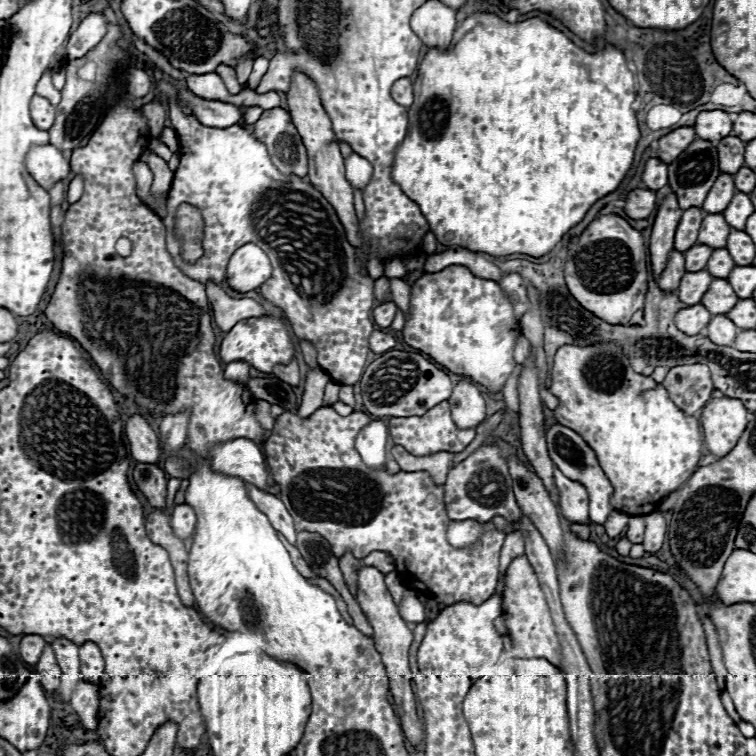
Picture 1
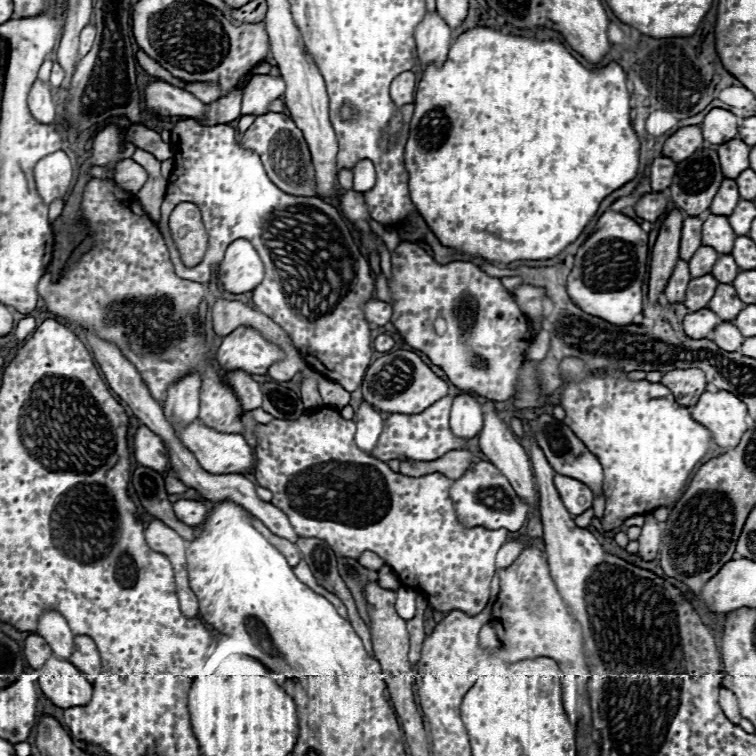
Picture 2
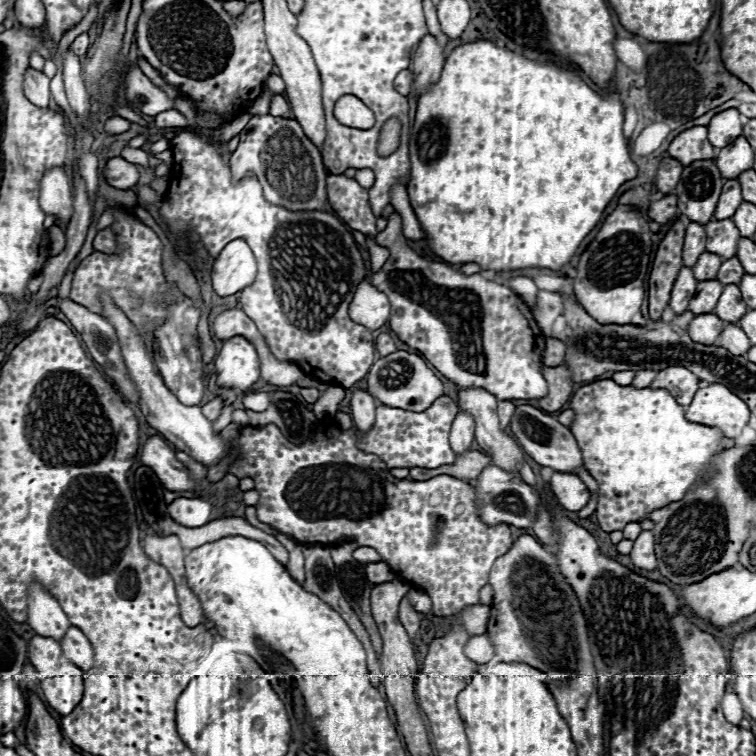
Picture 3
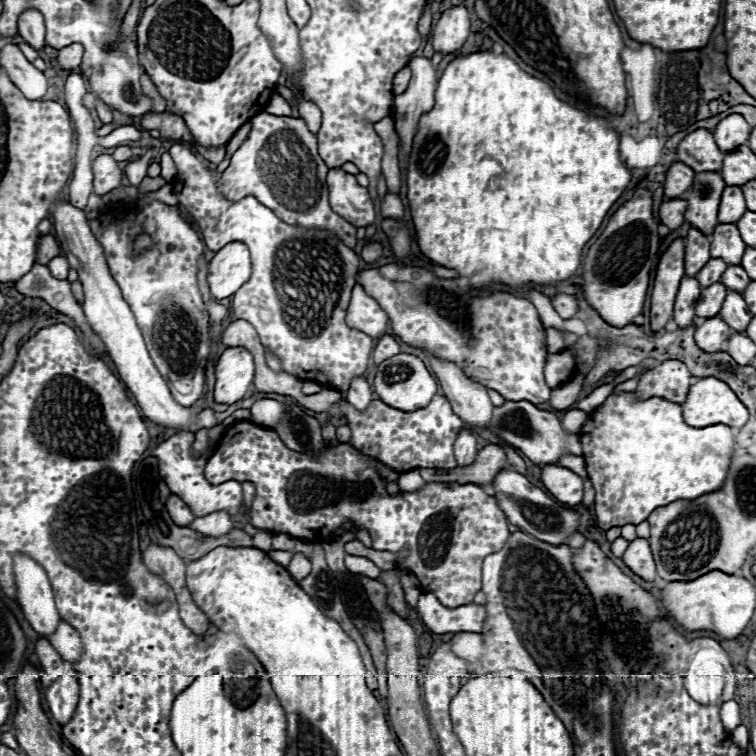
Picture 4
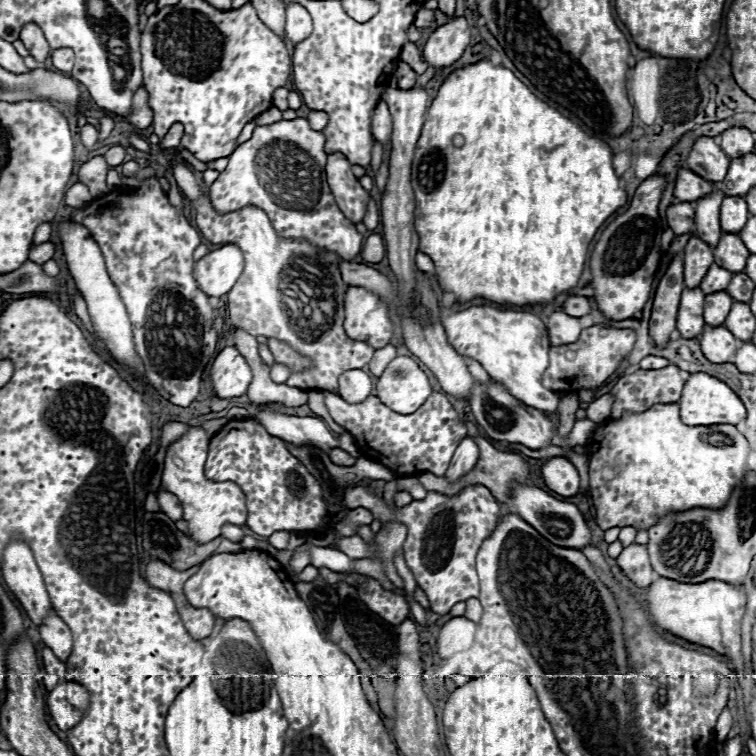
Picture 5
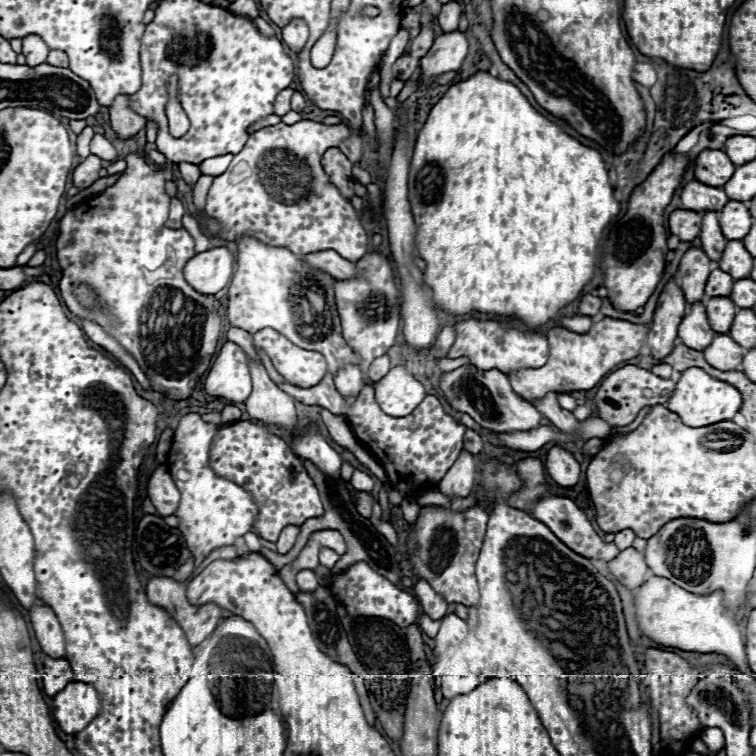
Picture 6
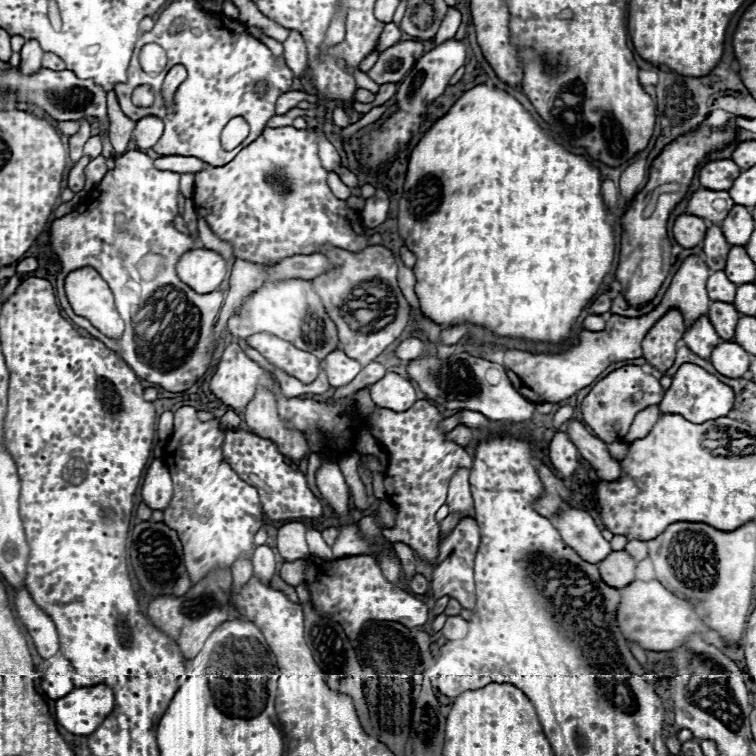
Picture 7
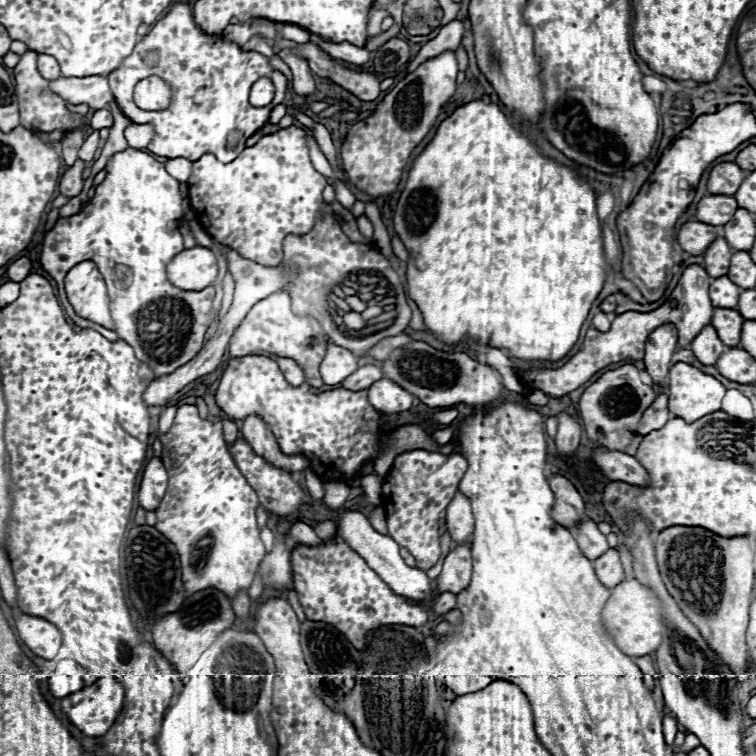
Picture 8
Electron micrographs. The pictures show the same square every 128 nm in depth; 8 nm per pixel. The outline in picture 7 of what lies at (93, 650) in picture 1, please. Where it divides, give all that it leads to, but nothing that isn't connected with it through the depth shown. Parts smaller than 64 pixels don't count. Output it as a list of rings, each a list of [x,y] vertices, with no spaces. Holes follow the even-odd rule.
[[[24,588],[16,592],[16,610],[22,624],[30,632],[40,656],[52,658],[58,652],[58,632],[52,618],[34,604],[34,600]]]

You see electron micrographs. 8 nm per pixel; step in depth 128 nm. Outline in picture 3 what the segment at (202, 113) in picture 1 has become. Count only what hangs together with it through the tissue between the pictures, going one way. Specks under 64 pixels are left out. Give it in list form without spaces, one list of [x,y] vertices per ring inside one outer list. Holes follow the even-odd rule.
[[[130,66],[126,74],[126,102],[146,116],[158,116],[160,112],[174,108],[174,98],[170,98],[162,88],[156,88],[138,66]]]

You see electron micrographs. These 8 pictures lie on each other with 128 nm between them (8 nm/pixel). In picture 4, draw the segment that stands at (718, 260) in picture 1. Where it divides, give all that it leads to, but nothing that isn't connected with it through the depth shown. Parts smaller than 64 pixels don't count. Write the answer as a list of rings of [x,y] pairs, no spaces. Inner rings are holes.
[[[730,264],[724,272],[724,276],[720,278],[720,282],[730,288],[730,290],[736,290],[736,292],[744,292],[746,284],[750,282],[748,274],[744,272],[744,268],[740,268],[740,264]]]

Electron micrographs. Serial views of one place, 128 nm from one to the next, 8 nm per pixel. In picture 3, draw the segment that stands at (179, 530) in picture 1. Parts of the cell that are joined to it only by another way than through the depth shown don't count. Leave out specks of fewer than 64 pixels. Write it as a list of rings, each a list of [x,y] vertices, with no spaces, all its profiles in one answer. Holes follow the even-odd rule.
[[[176,498],[172,504],[168,504],[168,514],[178,524],[188,524],[190,528],[204,526],[210,518],[212,504],[202,498]]]

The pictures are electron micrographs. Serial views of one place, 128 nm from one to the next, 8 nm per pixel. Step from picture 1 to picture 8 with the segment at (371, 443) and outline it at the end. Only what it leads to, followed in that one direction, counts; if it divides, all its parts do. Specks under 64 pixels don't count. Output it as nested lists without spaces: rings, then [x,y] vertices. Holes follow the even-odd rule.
[[[328,344],[326,356],[320,364],[320,374],[326,384],[340,384],[344,378],[348,378],[358,368],[358,356],[354,356],[350,350]]]

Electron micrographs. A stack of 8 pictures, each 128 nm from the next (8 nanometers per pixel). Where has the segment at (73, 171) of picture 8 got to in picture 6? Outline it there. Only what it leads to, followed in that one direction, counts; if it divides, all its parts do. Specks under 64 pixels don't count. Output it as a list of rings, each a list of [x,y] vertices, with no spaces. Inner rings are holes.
[[[88,156],[80,166],[74,168],[74,174],[72,174],[72,182],[76,188],[84,190],[88,186],[92,186],[98,178],[100,178],[100,168],[102,168],[102,160],[98,156]]]

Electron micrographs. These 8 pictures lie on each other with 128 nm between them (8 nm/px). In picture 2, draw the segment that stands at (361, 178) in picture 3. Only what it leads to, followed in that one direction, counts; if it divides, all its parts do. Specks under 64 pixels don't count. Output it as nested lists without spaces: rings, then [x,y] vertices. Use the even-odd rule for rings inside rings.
[[[360,160],[354,168],[354,190],[356,192],[368,192],[376,184],[376,172],[374,164],[370,160]]]

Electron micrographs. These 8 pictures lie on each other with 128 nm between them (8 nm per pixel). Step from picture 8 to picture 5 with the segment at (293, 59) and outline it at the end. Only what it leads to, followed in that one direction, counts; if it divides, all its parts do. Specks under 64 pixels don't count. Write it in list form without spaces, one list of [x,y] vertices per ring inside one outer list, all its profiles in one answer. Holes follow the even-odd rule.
[[[296,2],[286,6],[286,36],[292,44],[308,38],[312,32],[312,18],[308,10]]]

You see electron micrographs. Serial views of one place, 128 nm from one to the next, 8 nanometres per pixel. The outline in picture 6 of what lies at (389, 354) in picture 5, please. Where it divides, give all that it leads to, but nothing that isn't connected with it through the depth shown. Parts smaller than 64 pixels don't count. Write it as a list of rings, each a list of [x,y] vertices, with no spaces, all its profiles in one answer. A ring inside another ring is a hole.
[[[384,354],[384,356],[376,358],[376,360],[370,364],[368,376],[370,376],[372,382],[378,382],[382,376],[388,374],[388,370],[390,370],[390,358],[388,358],[388,354]]]

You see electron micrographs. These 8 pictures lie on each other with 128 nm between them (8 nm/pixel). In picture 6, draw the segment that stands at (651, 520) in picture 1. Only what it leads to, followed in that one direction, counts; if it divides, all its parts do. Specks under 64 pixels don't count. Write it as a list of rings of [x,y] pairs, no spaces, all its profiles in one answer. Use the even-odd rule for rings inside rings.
[[[626,548],[622,550],[614,560],[608,562],[608,570],[612,576],[622,582],[626,588],[638,588],[646,580],[648,566],[644,562],[644,554],[638,552],[636,548]]]

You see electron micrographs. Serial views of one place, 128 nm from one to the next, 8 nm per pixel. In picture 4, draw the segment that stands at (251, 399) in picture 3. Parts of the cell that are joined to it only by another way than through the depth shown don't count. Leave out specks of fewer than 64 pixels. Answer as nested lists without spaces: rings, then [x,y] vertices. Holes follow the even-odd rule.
[[[264,398],[264,400],[256,400],[250,406],[250,412],[252,412],[252,416],[258,424],[262,424],[266,428],[272,428],[282,416],[282,404],[276,402],[276,400]]]

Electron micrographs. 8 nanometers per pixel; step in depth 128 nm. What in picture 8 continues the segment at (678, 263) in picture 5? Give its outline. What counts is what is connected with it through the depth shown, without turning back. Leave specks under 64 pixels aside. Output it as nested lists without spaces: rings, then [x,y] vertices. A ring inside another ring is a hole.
[[[662,324],[648,336],[644,364],[656,384],[662,384],[664,378],[668,376],[670,360],[672,360],[672,354],[676,352],[676,344],[678,344],[678,336],[672,324]]]

